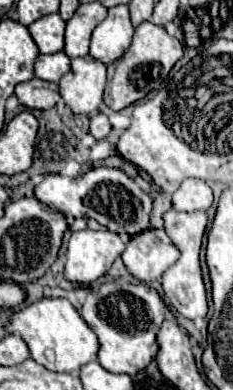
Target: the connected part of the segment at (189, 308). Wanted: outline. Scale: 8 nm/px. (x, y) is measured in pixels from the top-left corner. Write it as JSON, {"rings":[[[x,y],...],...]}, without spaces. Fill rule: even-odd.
{"rings":[[[166,211],[162,215],[164,219],[164,231],[170,237],[170,241],[178,247],[180,251],[180,259],[168,267],[162,275],[162,289],[166,299],[172,303],[172,307],[176,307],[176,311],[180,315],[184,315],[186,319],[200,319],[206,317],[208,313],[208,303],[206,303],[206,287],[202,281],[202,269],[200,269],[200,245],[202,245],[202,237],[206,231],[206,223],[208,217],[204,211],[192,211],[192,213],[178,213],[178,211]]]}

